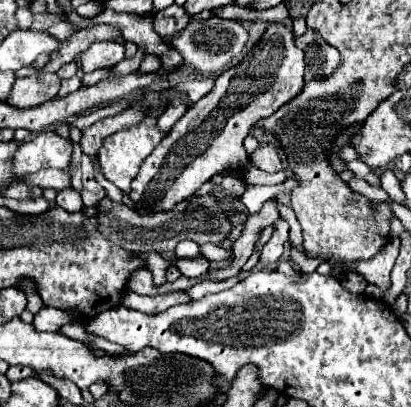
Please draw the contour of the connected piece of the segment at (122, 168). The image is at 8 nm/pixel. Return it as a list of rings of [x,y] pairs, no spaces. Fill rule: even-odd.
[[[146,117],[146,121],[142,121],[142,125],[122,129],[122,131],[106,137],[106,141],[102,143],[102,149],[98,151],[98,159],[104,169],[104,177],[108,181],[112,181],[116,187],[120,187],[124,193],[130,193],[130,181],[136,177],[140,163],[154,151],[154,147],[158,145],[158,141],[162,141],[162,137],[164,137],[164,133],[160,133],[156,129],[154,117]]]

